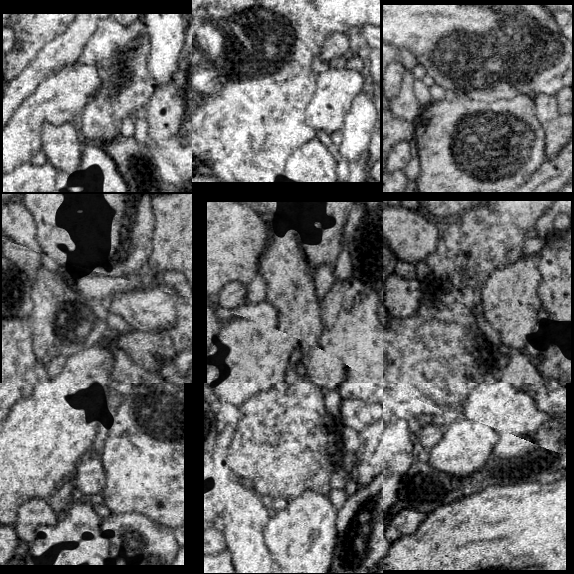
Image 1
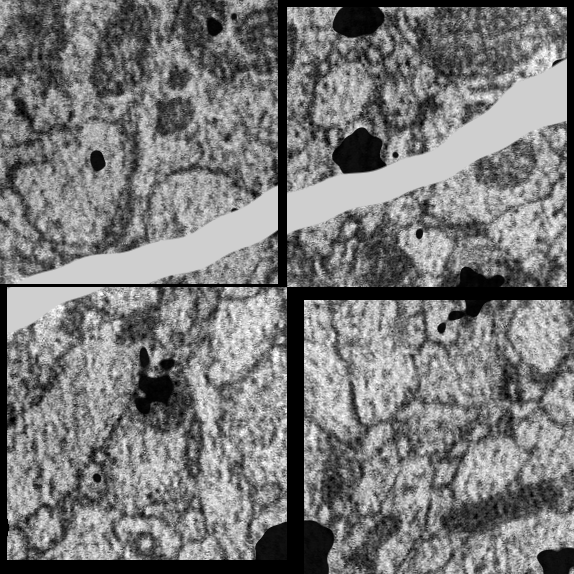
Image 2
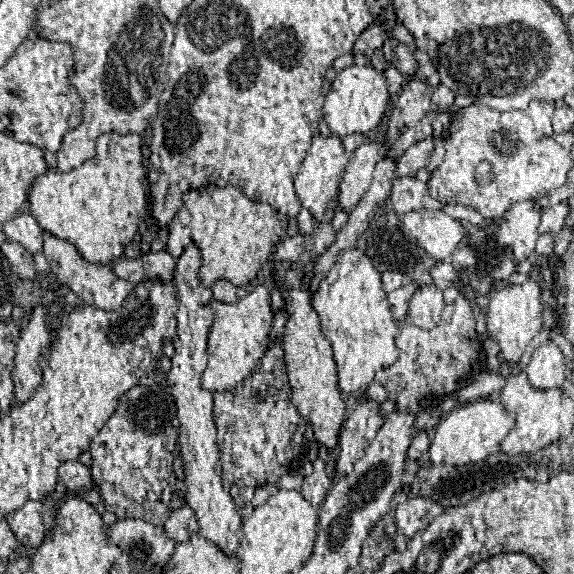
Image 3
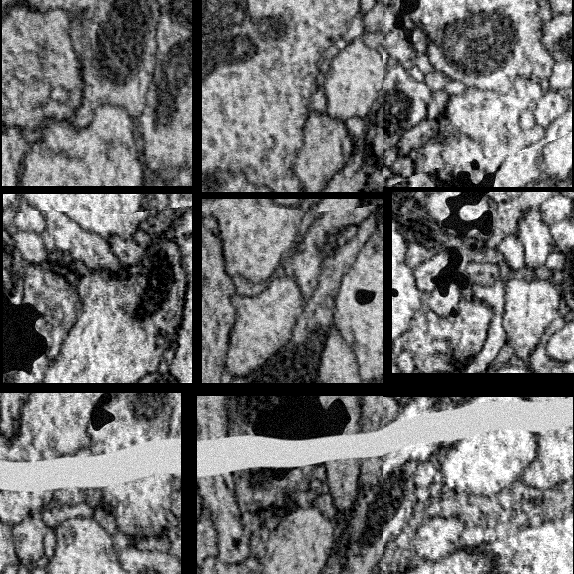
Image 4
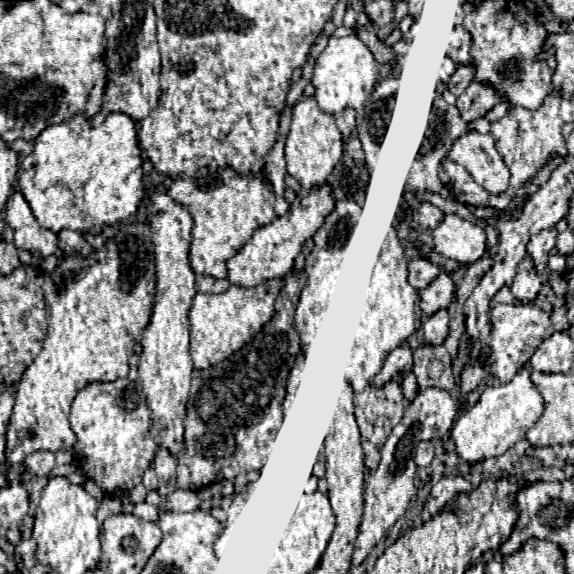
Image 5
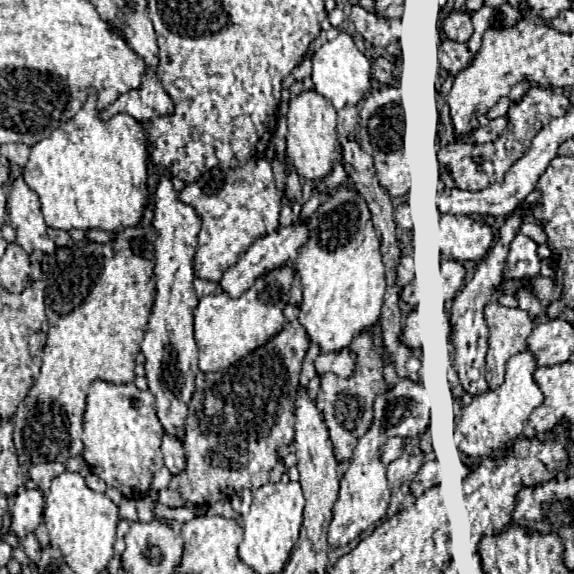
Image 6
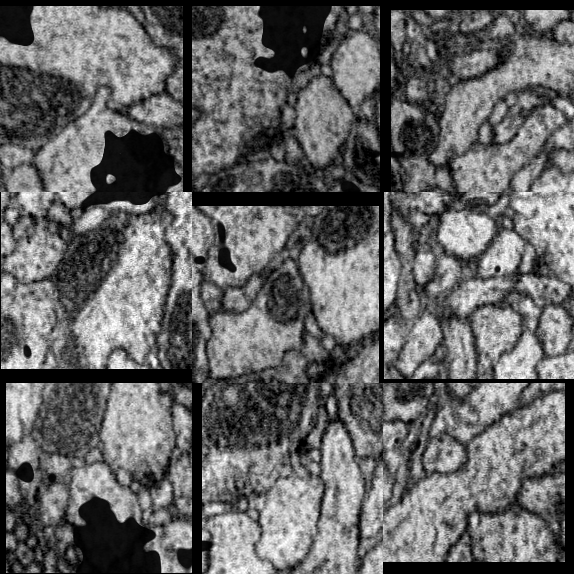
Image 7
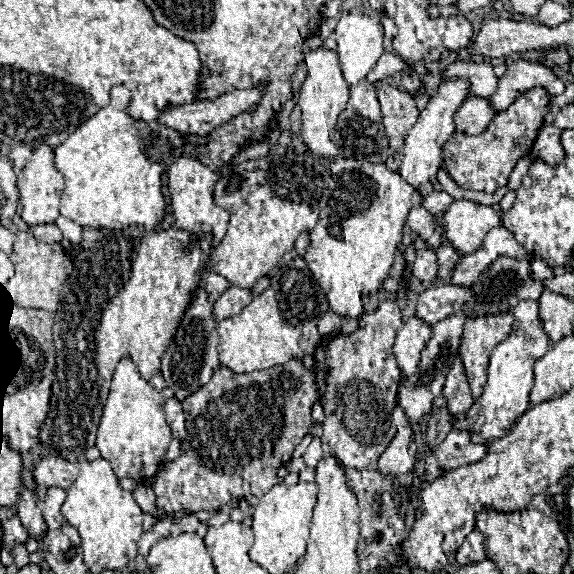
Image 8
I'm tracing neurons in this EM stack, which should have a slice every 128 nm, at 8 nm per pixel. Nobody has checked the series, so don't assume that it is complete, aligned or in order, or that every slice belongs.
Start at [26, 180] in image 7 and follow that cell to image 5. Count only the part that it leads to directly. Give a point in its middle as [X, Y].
[31, 237]

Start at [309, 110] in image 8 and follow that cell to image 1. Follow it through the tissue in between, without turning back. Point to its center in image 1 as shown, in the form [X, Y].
[310, 174]

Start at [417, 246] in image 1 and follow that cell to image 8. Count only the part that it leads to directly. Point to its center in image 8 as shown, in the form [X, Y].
[466, 222]

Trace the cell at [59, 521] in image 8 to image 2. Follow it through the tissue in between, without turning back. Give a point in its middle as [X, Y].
[45, 526]

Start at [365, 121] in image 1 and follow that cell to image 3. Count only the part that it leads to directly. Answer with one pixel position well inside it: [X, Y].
[358, 176]

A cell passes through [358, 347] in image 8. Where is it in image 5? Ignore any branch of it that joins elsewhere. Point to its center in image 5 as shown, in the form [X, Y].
[378, 411]

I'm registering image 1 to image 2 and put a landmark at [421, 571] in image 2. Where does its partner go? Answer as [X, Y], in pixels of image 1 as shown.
[399, 537]

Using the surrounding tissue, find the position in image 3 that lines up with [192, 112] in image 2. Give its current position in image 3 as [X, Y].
[207, 129]

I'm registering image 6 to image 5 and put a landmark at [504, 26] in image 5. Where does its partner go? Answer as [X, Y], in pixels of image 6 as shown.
[496, 21]

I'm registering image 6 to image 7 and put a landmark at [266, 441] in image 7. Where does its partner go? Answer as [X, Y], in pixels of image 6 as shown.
[247, 443]

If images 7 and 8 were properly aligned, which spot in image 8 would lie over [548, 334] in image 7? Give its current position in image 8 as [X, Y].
[544, 328]

